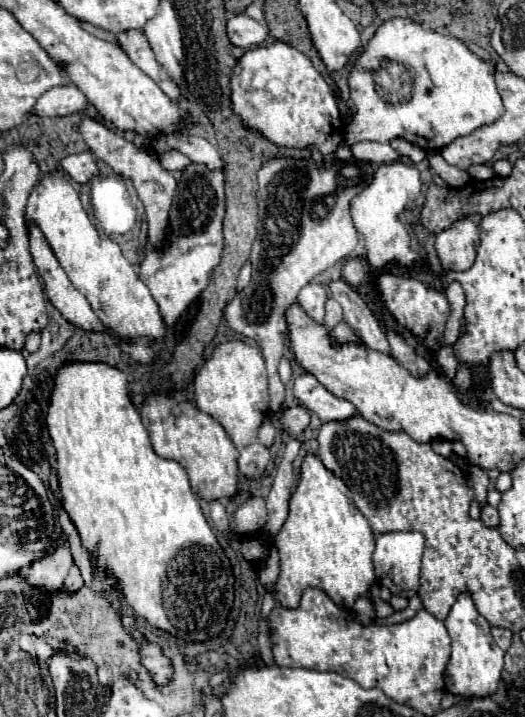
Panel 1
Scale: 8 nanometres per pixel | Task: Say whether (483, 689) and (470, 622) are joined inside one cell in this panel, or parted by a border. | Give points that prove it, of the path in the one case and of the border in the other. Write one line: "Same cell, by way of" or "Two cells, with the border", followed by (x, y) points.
Same cell, by way of (477, 656)

